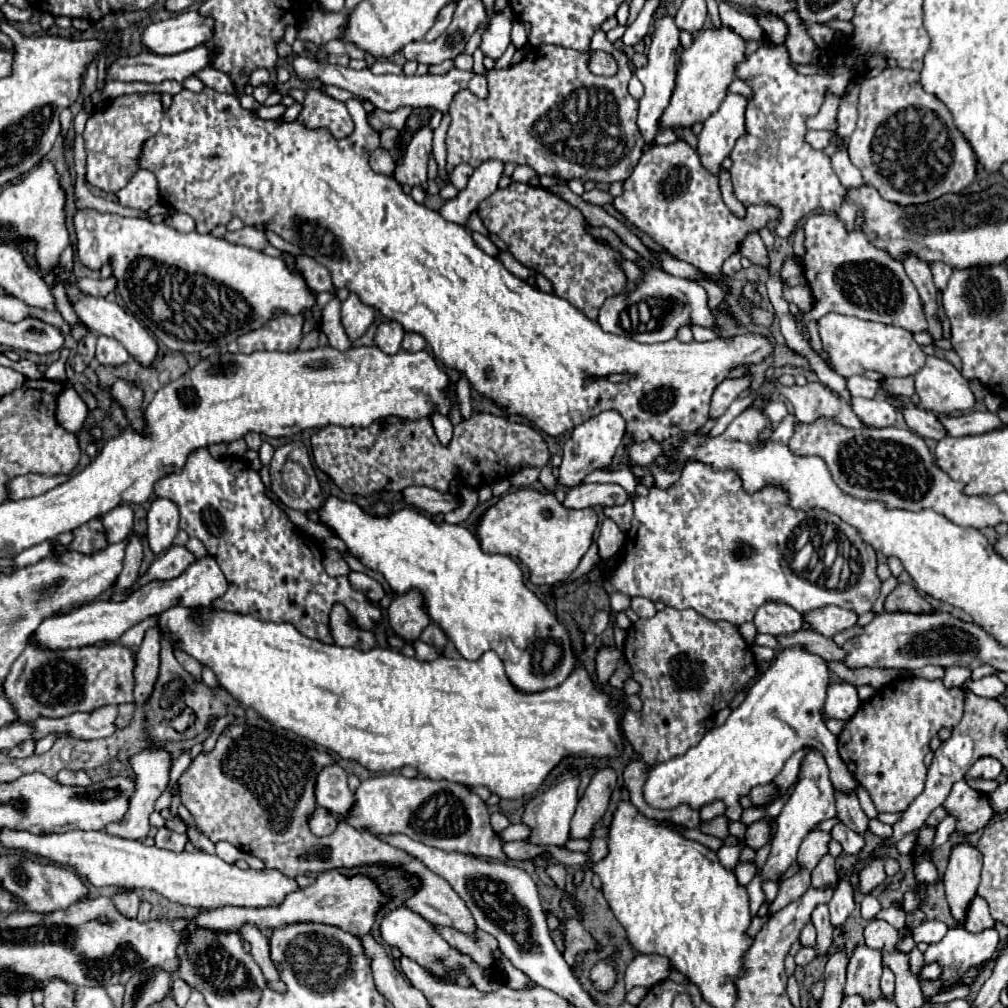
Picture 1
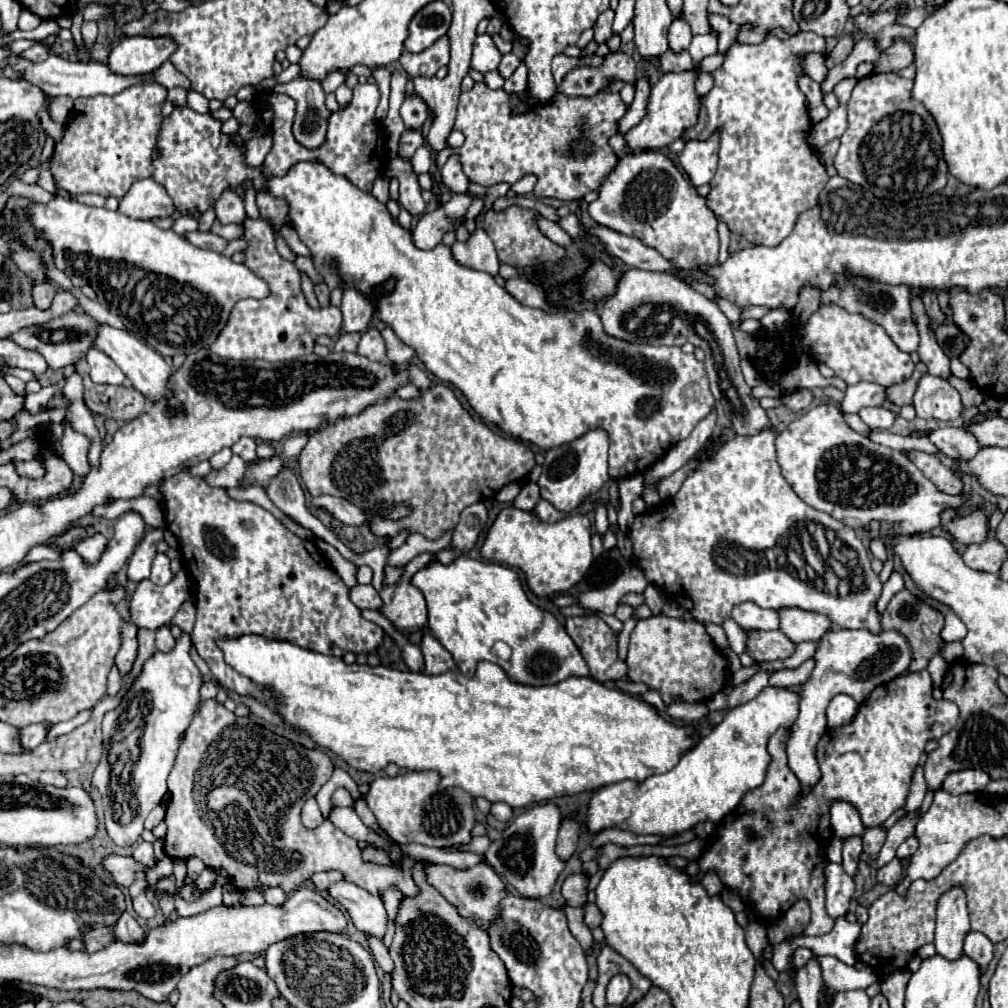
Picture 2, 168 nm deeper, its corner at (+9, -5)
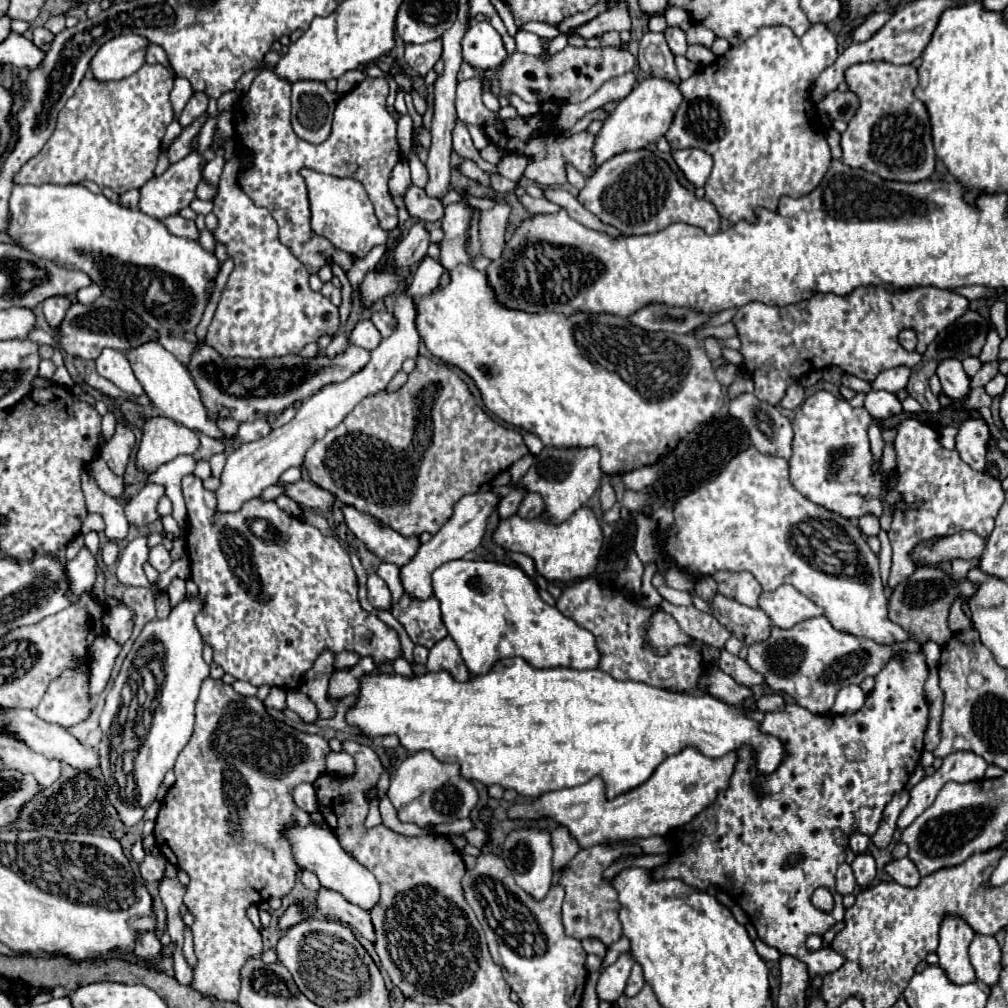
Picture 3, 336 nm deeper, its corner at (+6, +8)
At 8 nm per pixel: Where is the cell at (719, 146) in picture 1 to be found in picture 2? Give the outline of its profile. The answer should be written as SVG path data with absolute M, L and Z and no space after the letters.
M716 129L716 133L708 137L708 141L688 141L684 151L680 153L680 165L696 187L712 181L718 165L718 149L720 129Z

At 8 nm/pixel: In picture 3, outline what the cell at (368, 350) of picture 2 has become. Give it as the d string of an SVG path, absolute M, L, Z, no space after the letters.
M361 320L361 322L357 322L357 326L351 330L349 340L351 340L351 344L355 344L355 346L361 346L361 348L365 348L365 350L373 350L373 348L377 348L379 342L381 342L381 334L379 334L379 330L371 324L371 320Z

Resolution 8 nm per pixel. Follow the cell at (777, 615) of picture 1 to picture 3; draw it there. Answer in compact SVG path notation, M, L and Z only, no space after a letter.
M715 572L713 580L717 582L717 590L727 598L733 598L745 606L755 608L761 586L749 572Z

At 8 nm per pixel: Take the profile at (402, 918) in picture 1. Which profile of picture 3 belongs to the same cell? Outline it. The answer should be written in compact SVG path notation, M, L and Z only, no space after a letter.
M311 812L309 816L311 816L311 824L307 824L307 826L293 824L293 826L283 828L283 836L287 836L287 840L291 844L295 862L299 864L301 870L309 870L309 872L317 874L319 884L323 888L343 894L351 904L355 904L363 910L371 910L379 902L379 882L367 868L363 868L363 864L359 864L353 856L349 856L341 848L335 834L329 828L325 828L323 816L319 812Z

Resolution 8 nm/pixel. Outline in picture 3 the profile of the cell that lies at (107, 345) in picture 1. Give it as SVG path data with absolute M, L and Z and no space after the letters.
M105 348L95 362L97 362L97 372L103 378L111 380L117 388L121 388L123 392L133 394L133 396L143 394L143 388L137 382L135 374L131 370L131 364L123 352L113 350L113 348Z

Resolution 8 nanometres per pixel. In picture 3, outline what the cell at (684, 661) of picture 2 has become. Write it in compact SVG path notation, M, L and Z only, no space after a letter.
M657 612L651 618L651 628L647 632L647 644L657 652L665 654L677 644L689 644L691 640L681 632L675 618L667 612Z

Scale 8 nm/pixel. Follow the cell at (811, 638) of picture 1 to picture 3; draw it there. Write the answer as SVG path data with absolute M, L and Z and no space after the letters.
M719 592L709 602L709 608L713 618L743 644L749 646L753 642L763 642L769 638L771 620L763 610L743 606L737 600L731 600Z

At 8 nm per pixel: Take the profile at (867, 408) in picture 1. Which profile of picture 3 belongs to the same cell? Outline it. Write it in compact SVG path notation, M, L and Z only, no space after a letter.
M871 390L865 398L865 408L875 420L885 420L903 412L899 398L887 390Z

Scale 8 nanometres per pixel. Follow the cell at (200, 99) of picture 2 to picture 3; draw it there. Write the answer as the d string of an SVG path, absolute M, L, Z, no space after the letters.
M195 92L193 94L193 98L187 102L187 106L183 108L183 112L181 112L181 116L179 116L179 124L183 126L183 128L187 128L187 126L191 126L205 110L207 110L207 104L209 104L209 98L207 98L207 94L203 94L203 92Z

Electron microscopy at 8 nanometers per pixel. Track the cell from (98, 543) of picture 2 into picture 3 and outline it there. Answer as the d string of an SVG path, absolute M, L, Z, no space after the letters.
M83 546L81 552L77 554L75 560L67 562L67 580L69 580L69 588L67 588L67 598L75 604L75 600L79 600L79 596L83 596L83 592L91 590L93 582L95 582L95 556L89 554L89 550Z

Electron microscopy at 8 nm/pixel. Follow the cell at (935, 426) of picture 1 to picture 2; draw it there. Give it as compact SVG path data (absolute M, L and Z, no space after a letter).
M944 427L944 429L936 429L928 435L928 439L948 457L952 459L970 459L980 451L978 441L974 439L974 435L970 435L964 429L956 429L956 427Z

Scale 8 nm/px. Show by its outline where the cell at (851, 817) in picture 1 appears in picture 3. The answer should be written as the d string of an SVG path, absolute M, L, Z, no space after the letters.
M859 854L855 856L855 862L851 864L855 880L861 888L867 888L871 884L871 880L875 878L875 860L871 854Z

